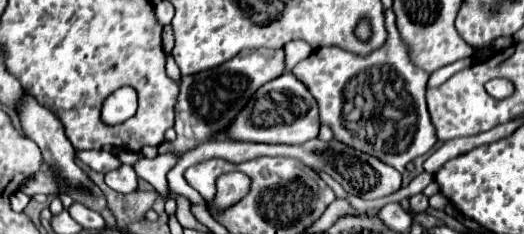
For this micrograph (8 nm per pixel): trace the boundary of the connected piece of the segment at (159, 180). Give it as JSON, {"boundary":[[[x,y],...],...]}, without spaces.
{"boundary":[[[166,153],[166,155],[158,155],[156,159],[148,159],[143,158],[132,167],[134,167],[134,171],[138,173],[138,177],[142,177],[144,181],[148,181],[158,193],[162,193],[162,197],[166,199],[168,197],[168,193],[170,193],[170,189],[168,189],[168,181],[166,181],[166,175],[168,175],[168,171],[174,167],[174,163],[176,163],[176,155],[172,155],[172,153]]]}

